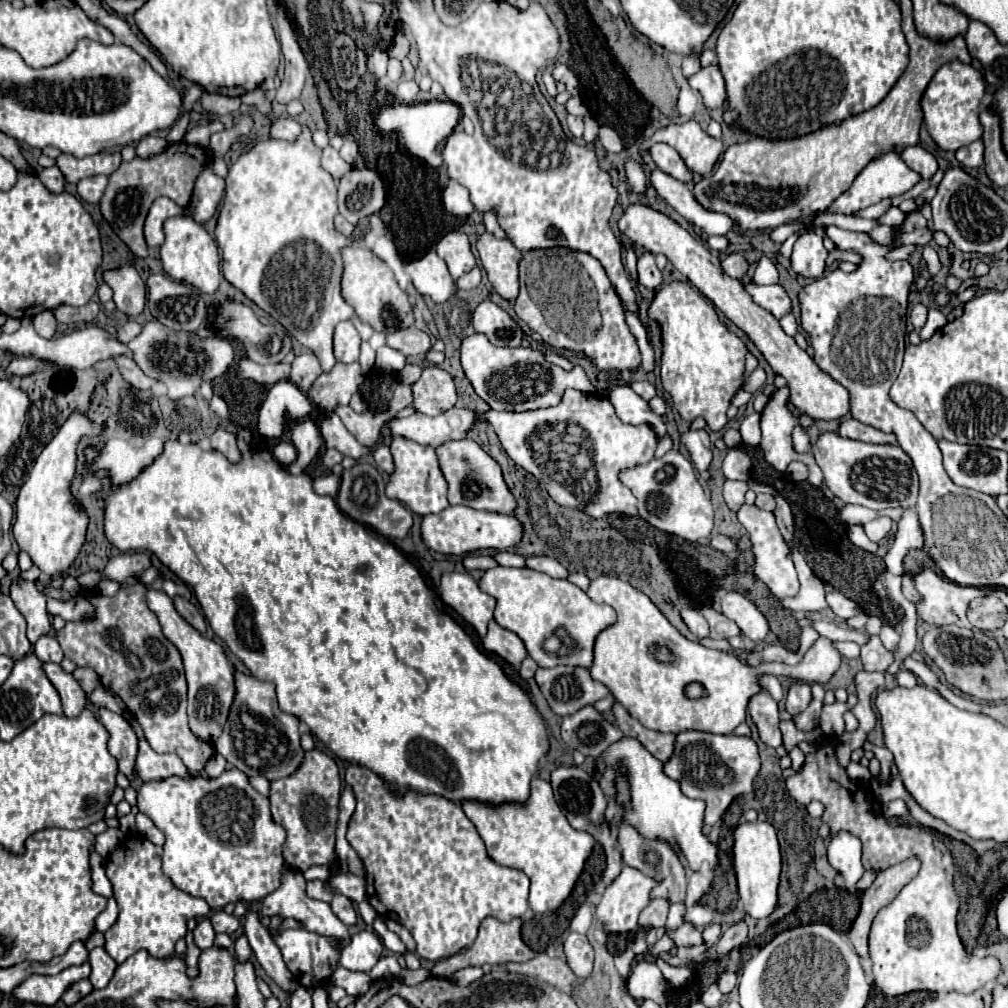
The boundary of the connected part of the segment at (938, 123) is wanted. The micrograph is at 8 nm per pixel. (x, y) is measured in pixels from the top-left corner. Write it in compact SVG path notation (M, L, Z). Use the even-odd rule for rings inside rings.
M960 61L942 65L932 81L928 83L924 97L922 97L922 111L924 111L924 123L932 139L938 143L944 151L956 151L974 139L982 137L982 125L978 119L980 103L984 97L984 77L978 69L972 65L962 65Z

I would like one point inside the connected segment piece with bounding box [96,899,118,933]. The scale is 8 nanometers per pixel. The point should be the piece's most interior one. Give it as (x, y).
(106, 918)

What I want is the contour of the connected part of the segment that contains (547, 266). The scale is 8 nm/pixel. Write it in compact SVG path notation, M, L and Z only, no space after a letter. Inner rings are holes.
M552 247L548 251L526 251L520 259L522 277L520 277L520 295L514 303L516 315L536 333L542 335L544 343L556 349L572 349L584 353L600 371L630 371L640 367L640 351L636 339L632 337L626 321L624 311L620 305L620 297L612 287L604 267L588 253L572 251L566 247Z

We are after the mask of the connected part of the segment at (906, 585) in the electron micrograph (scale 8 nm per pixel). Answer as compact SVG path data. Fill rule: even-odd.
M904 575L902 577L902 589L904 589L904 595L912 601L912 603L918 603L918 593L914 591L914 577L912 575Z

